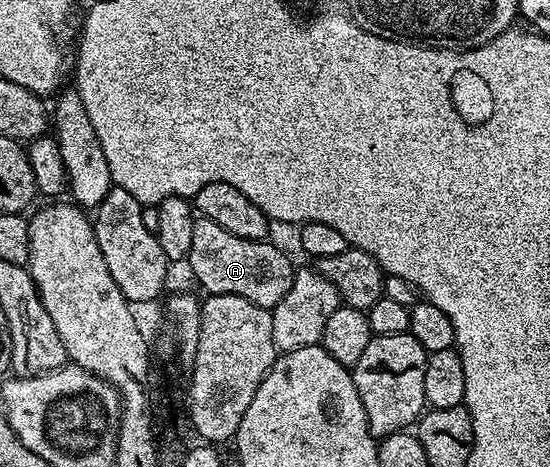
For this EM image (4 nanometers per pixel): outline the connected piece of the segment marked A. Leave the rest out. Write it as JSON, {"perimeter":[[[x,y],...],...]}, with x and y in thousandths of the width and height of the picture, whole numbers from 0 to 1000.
{"perimeter":[[[360,463],[349,484],[349,535],[342,550],[345,582],[360,597],[369,627],[384,634],[429,630],[451,638],[451,647],[465,647],[465,655],[495,664],[509,638],[531,621],[538,574],[502,525],[491,520],[429,510],[429,501],[415,501],[407,484],[393,484],[393,475]]]}

